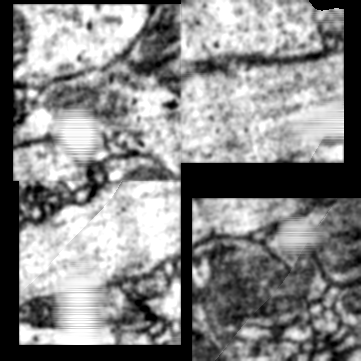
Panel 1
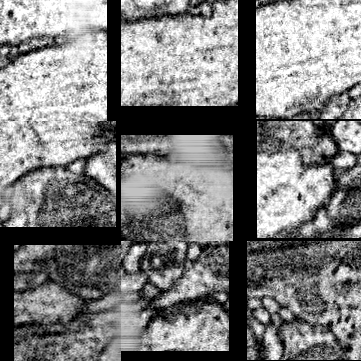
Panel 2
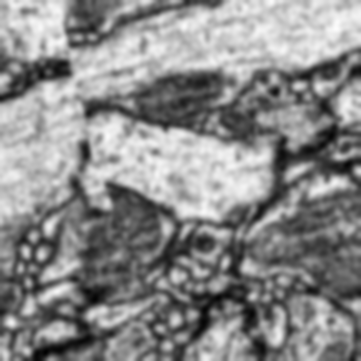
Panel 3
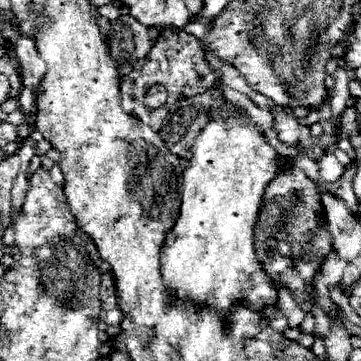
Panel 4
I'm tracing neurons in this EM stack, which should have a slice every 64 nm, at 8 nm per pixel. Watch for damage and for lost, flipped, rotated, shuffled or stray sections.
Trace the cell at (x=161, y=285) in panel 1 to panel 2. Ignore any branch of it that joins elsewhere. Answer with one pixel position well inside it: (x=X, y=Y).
(x=335, y=108)

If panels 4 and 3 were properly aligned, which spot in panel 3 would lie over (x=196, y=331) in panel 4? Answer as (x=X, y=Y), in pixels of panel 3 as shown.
(x=38, y=158)

